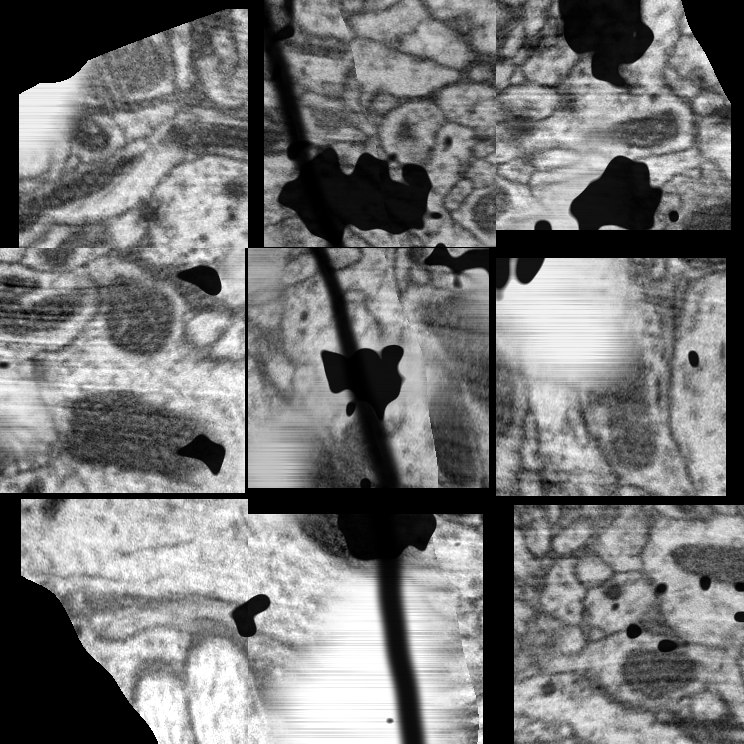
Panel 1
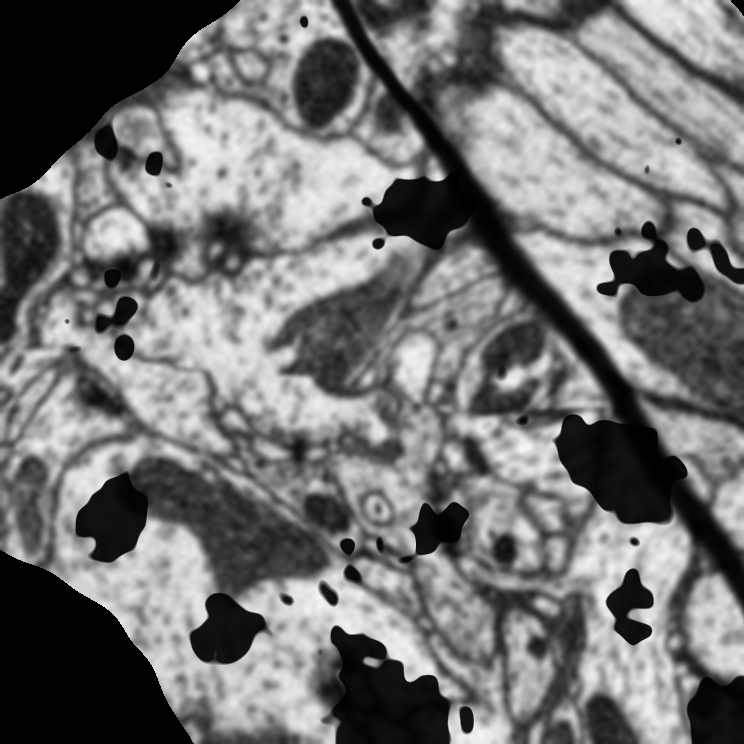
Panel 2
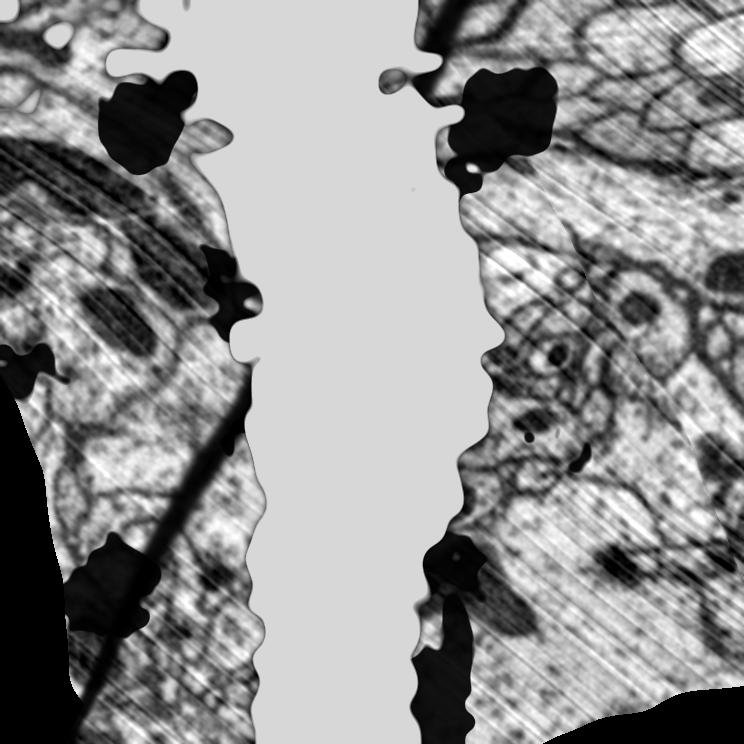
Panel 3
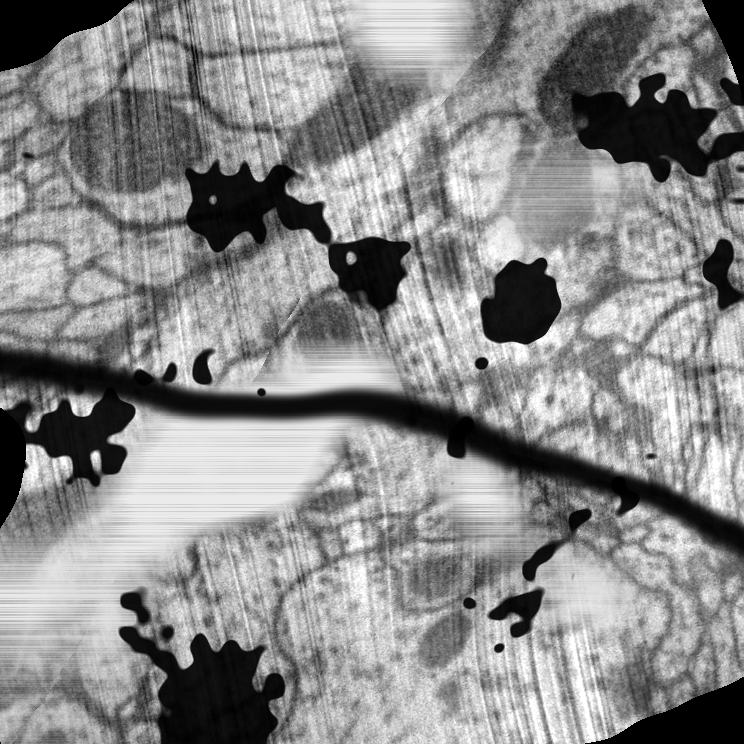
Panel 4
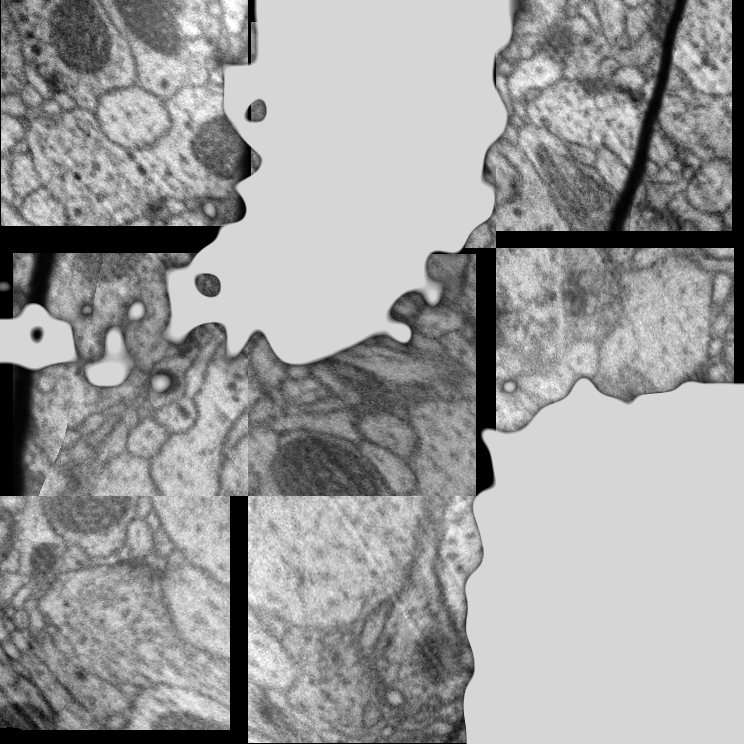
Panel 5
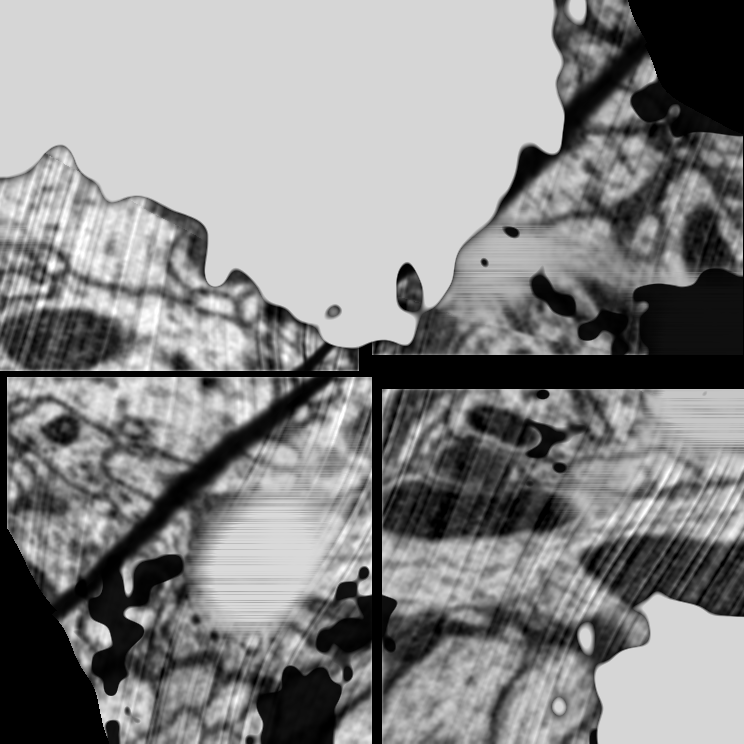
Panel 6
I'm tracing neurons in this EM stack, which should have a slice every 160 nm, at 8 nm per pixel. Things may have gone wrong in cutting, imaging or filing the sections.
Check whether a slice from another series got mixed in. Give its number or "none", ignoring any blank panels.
5

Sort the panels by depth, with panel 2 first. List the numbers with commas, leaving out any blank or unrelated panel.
2, 3, 4, 6, 1

